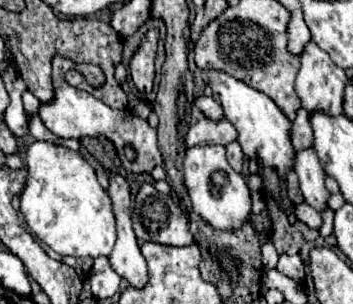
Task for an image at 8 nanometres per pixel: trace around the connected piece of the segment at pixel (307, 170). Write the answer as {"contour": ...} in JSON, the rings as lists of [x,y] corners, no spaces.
{"contour":[[[306,149],[306,151],[298,151],[296,153],[296,165],[294,171],[300,179],[300,189],[304,195],[304,201],[308,205],[312,205],[318,213],[322,213],[324,209],[328,209],[328,189],[324,187],[324,169],[314,153],[314,149]]]}

